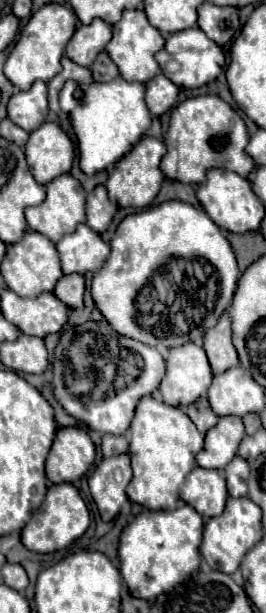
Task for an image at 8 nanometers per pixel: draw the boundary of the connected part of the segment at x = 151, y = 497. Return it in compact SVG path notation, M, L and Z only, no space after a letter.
M142 397L130 427L130 459L134 477L126 487L128 499L154 511L176 509L184 479L196 467L196 453L202 447L204 437L184 411L172 409L154 397Z

